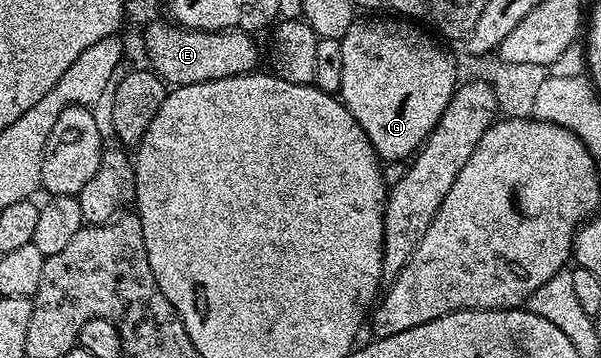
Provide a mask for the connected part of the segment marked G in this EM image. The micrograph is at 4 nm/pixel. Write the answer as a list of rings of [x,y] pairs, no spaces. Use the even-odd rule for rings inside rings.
[[[400,17],[364,18],[368,19],[357,18],[340,40],[342,85],[338,95],[346,105],[346,109],[350,109],[354,121],[362,125],[362,133],[370,137],[370,145],[381,160],[404,158],[407,160],[419,151],[429,133],[438,125],[446,105],[450,105],[450,97],[458,86],[456,63],[452,60],[451,53],[443,51],[435,43],[437,40],[415,22],[405,21]]]

